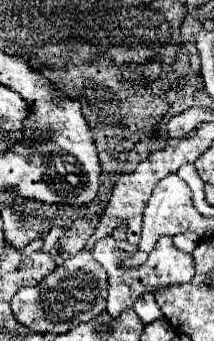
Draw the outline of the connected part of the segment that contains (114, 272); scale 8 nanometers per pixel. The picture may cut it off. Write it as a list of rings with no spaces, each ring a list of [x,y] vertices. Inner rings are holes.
[[[163,236],[159,238],[159,242],[155,244],[155,250],[149,254],[149,258],[145,260],[145,264],[141,264],[139,268],[127,268],[123,266],[121,260],[115,256],[114,250],[119,249],[126,252],[134,252],[136,247],[128,243],[126,240],[119,241],[112,237],[101,238],[95,240],[93,244],[93,258],[105,268],[107,276],[109,276],[109,298],[107,298],[107,312],[117,318],[125,308],[133,306],[133,302],[139,298],[139,294],[143,292],[155,292],[159,288],[165,288],[167,284],[181,284],[181,282],[189,282],[195,274],[195,266],[193,266],[193,256],[181,252],[175,244],[173,244],[173,236]]]

